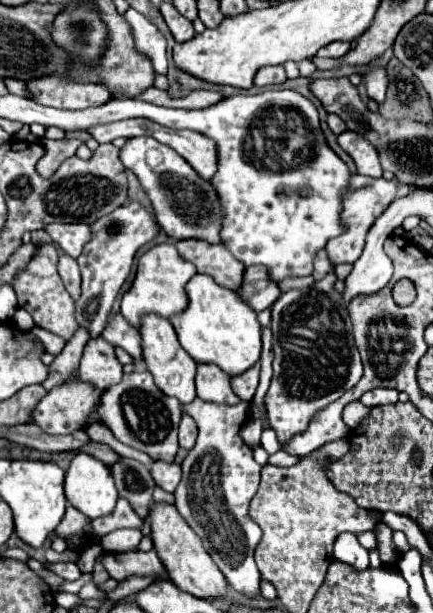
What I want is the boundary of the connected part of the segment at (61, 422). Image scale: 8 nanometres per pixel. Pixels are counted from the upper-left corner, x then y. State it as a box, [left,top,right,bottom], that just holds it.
[31,371,99,435]

